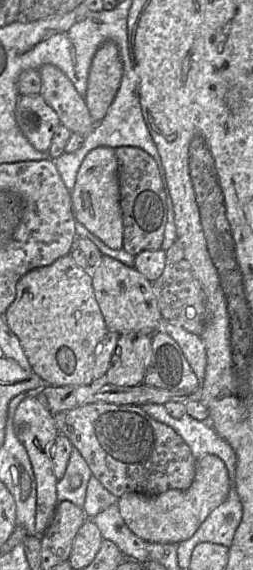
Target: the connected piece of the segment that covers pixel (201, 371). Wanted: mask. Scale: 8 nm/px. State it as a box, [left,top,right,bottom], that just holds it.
[163,321,206,384]

